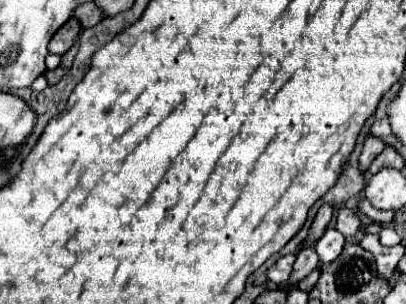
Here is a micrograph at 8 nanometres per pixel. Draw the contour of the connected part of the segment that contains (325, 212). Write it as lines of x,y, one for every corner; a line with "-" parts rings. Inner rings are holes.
323,205
319,211
317,211
317,217
309,229
309,235
307,239
301,243
301,249
303,247
309,247
309,245
315,245
315,241
325,233
329,221
331,221
331,215
333,215
333,205

